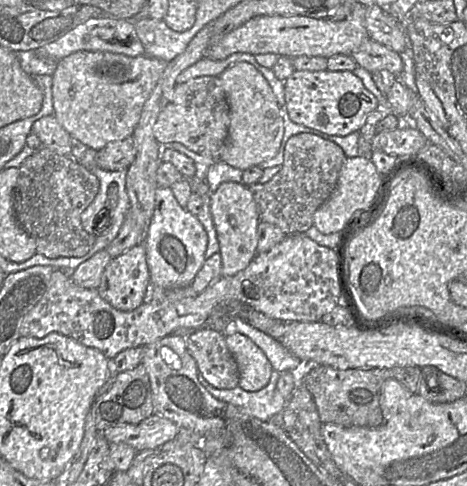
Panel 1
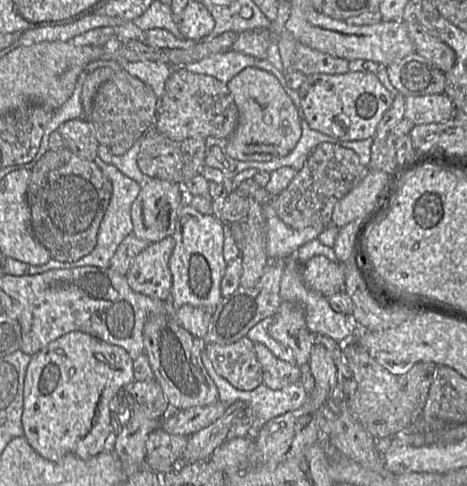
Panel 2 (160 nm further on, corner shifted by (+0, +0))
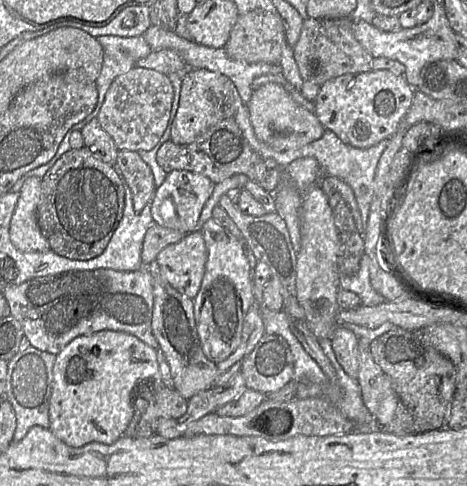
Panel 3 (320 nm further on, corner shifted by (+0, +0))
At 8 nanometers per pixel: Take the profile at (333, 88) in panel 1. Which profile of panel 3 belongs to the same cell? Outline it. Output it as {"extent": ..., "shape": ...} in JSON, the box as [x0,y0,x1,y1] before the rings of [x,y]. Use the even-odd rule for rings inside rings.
{"extent":[313,70,414,149],"shape":[[[388,70],[344,74],[320,86],[313,102],[314,113],[324,128],[333,132],[342,142],[355,148],[367,149],[382,140],[388,140],[396,132],[411,106],[414,92],[404,75],[395,75]]]}

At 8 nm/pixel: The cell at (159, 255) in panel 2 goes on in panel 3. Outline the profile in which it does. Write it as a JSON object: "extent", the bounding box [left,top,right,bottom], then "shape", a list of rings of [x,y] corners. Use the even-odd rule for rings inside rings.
{"extent":[155,231,207,298],"shape":[[[194,231],[161,250],[155,263],[161,275],[173,288],[194,298],[205,274],[207,254],[202,232]]]}

